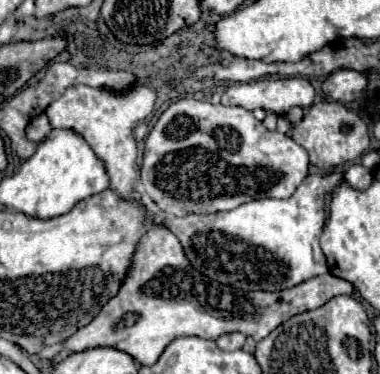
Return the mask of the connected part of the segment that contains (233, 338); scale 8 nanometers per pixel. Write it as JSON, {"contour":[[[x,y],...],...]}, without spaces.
{"contour":[[[228,333],[228,335],[222,335],[220,339],[216,339],[216,345],[222,349],[222,351],[238,351],[242,349],[246,337],[242,333]]]}

